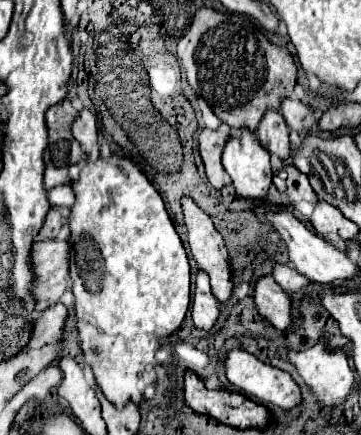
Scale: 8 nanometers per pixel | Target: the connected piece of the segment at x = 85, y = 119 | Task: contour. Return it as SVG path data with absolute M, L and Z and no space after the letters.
M81 109L71 123L71 133L79 141L81 151L89 153L97 145L97 117L91 111Z

